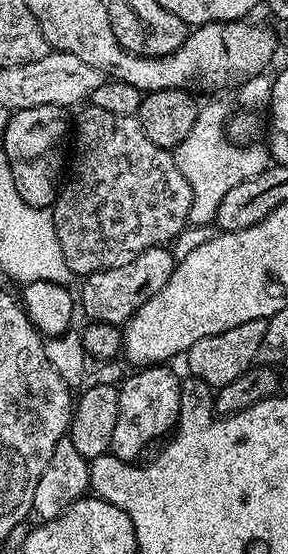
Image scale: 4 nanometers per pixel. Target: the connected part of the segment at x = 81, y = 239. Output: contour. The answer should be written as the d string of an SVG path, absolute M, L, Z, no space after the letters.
M91 106L81 107L77 112L80 113L74 116L74 139L70 144L70 167L67 169L66 179L59 189L56 203L52 205L50 211L54 230L58 234L58 246L62 246L62 258L66 258L66 266L70 266L73 277L83 278L98 270L113 268L115 264L136 256L138 253L146 251L147 248L171 245L176 236L189 227L188 215L190 214L192 191L190 190L190 182L186 182L186 178L182 178L182 170L178 170L175 155L167 148L154 146L154 142L150 142L150 138L146 138L146 134L141 130L139 119L136 116L110 114L110 110L98 110Z

